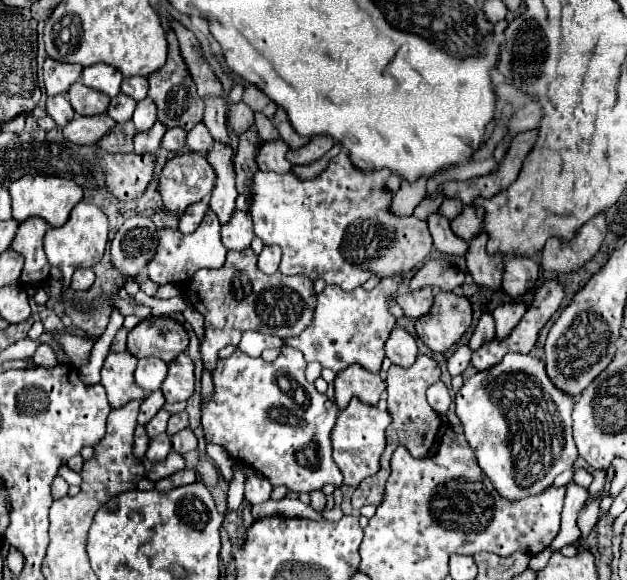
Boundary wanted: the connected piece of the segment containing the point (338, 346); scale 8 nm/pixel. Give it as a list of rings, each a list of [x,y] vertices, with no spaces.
[[[401,275],[381,279],[373,291],[365,291],[363,287],[357,287],[355,291],[343,291],[335,285],[327,285],[317,295],[317,307],[311,325],[299,337],[285,339],[285,345],[299,349],[305,361],[319,361],[321,367],[327,367],[335,373],[353,363],[377,373],[385,359],[383,345],[395,325],[395,317],[387,311],[387,299],[391,293],[397,293],[399,285]]]

